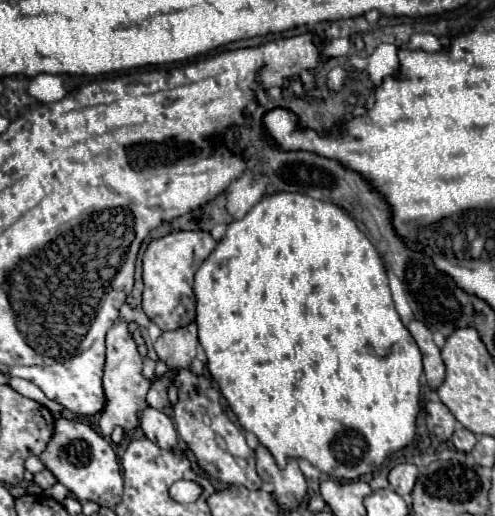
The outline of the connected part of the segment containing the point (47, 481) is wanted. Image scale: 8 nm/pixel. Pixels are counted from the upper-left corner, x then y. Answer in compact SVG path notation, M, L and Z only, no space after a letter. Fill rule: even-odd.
M43 470L43 472L39 472L39 474L35 474L35 478L33 478L33 482L35 482L37 486L41 486L43 490L47 490L47 488L51 488L51 486L55 484L55 474L51 474L49 470Z

